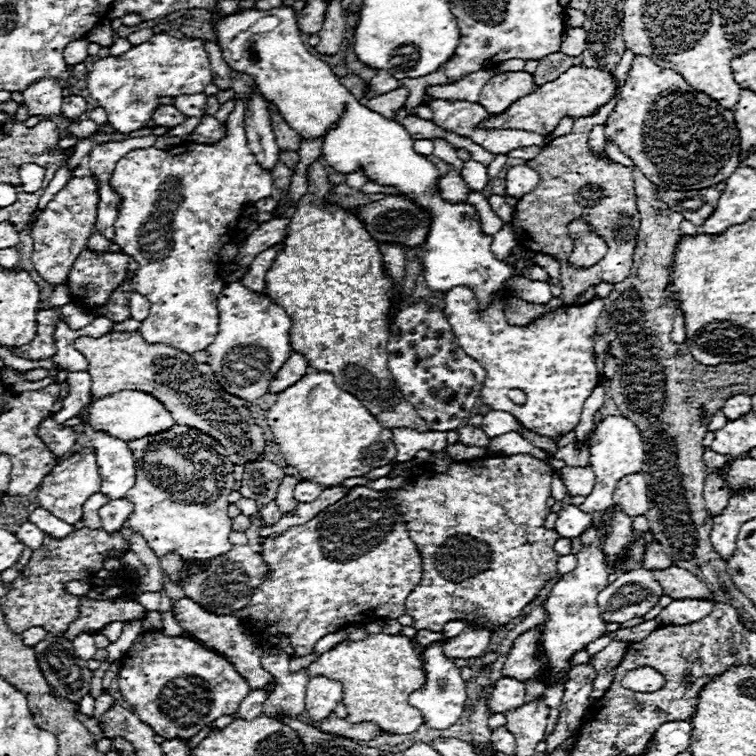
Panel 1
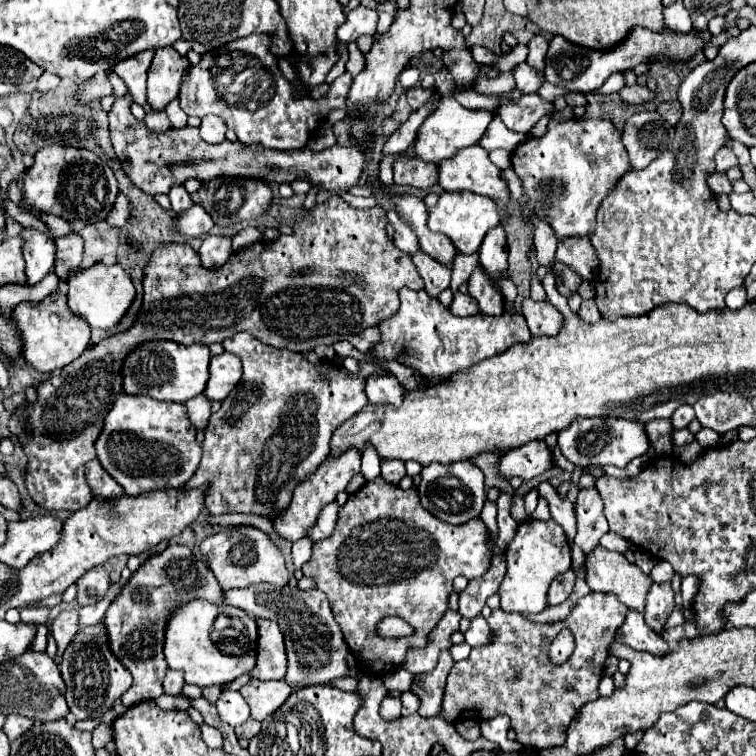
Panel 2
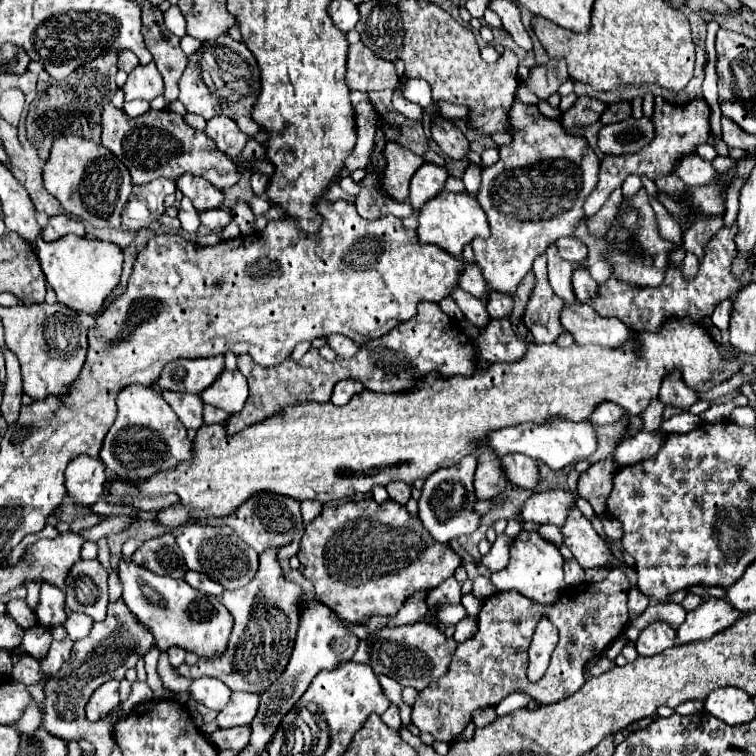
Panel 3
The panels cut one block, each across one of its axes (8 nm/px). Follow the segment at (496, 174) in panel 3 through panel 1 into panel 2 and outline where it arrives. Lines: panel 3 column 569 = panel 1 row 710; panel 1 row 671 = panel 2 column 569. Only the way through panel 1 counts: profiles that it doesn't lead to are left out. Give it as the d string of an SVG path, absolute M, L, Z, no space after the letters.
M572 118L566 122L550 120L548 132L542 138L528 138L512 152L512 168L524 182L528 206L522 210L528 222L530 212L536 212L550 222L558 240L566 236L588 236L596 228L596 212L602 200L616 188L620 178L632 168L628 152L622 144L622 134L614 128L612 120L602 118Z

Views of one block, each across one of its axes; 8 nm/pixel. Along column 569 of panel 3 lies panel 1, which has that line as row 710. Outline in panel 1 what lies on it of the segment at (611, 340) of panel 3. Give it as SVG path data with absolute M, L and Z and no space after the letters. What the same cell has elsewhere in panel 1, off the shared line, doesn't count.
M326 676L310 678L306 686L306 716L312 720L326 718L342 700L342 684Z

